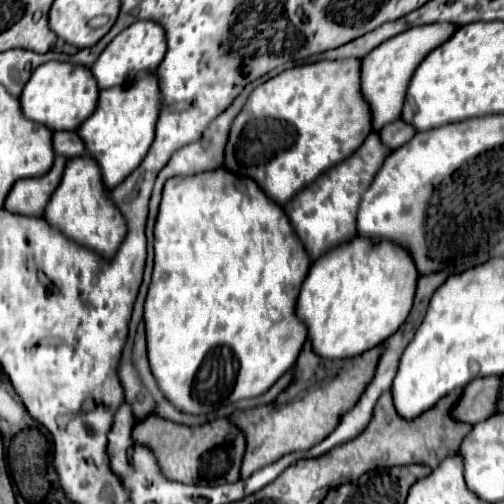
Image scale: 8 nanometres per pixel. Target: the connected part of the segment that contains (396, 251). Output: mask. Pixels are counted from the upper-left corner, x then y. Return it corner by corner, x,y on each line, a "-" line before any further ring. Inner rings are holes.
355,237
321,255
297,297
297,317
307,327
313,353
333,361
357,357
381,345
409,315
417,277
409,253
387,239

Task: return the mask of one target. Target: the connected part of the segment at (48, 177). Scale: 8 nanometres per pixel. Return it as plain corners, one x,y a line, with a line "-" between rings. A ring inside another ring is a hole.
55,157
53,167
45,175
19,179
11,187
3,209
7,209
9,213
41,217
41,205
45,205
45,201
49,201
49,193
53,191
53,185
57,185
57,181
61,181
63,167
65,167
65,157

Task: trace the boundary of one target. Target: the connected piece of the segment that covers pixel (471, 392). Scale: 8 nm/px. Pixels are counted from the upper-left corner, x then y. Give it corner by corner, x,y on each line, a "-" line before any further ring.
485,377
471,381
459,401
451,407
449,415
457,423
475,425
477,421
485,421
493,415
493,393
497,393
499,377

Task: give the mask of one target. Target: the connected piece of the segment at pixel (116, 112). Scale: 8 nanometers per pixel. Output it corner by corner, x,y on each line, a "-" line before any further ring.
139,73
133,85
129,87
103,89
99,93
97,109
77,129
77,135
85,143
87,155
91,155
97,161
103,185
107,189
117,187
143,161
155,137
159,103
161,97
155,73

